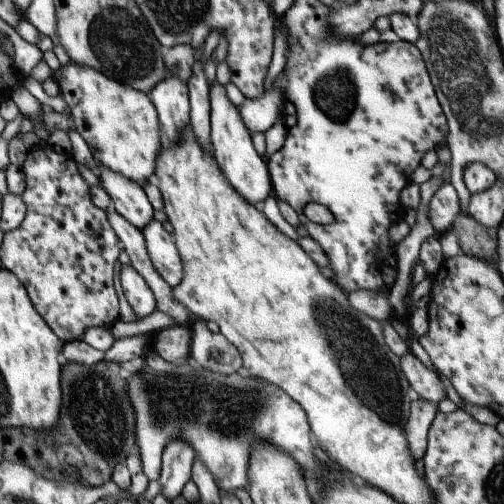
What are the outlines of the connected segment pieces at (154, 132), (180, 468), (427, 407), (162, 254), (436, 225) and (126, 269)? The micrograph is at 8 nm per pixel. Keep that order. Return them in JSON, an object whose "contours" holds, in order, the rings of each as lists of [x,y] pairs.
{"contours":[[[[72,62],[61,66],[55,81],[72,112],[74,130],[86,141],[97,163],[142,187],[148,184],[150,177],[156,174],[156,158],[165,143],[149,94]]],[[[172,440],[166,444],[162,454],[159,482],[161,493],[169,502],[182,494],[183,488],[192,478],[194,450],[184,440]]],[[[413,397],[410,418],[406,422],[406,440],[416,461],[423,458],[426,453],[428,432],[438,411],[436,403]]],[[[156,218],[150,220],[141,230],[146,240],[148,256],[162,279],[172,288],[183,280],[183,263],[178,253],[172,233]]],[[[440,184],[436,194],[428,202],[428,220],[437,235],[449,231],[460,214],[461,205],[454,186]]],[[[118,265],[120,269],[120,282],[127,299],[137,320],[142,320],[157,310],[154,294],[146,280],[138,274],[130,265]]]]}

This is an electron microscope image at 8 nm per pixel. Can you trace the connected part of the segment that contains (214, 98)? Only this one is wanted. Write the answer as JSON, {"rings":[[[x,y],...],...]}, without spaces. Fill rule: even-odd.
{"rings":[[[214,80],[209,86],[210,96],[210,125],[213,152],[220,172],[230,182],[230,186],[252,206],[257,207],[263,203],[270,194],[273,194],[272,182],[265,158],[258,155],[254,149],[250,133],[246,130],[238,107],[230,102],[226,96],[226,88]]]}

